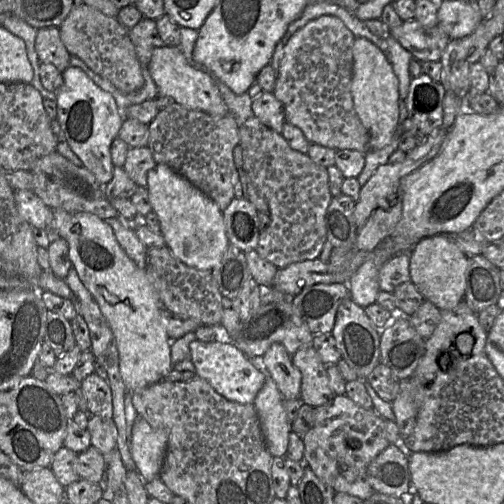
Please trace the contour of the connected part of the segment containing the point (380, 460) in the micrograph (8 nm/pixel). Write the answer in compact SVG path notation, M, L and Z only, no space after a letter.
M388 444L367 466L367 480L375 492L404 496L410 491L408 453L401 445Z

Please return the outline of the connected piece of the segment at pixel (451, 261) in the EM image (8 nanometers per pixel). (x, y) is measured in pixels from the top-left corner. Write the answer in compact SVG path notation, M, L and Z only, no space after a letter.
M443 236L423 238L408 253L410 257L410 281L424 300L440 311L454 309L463 299L466 285L468 257L457 245Z

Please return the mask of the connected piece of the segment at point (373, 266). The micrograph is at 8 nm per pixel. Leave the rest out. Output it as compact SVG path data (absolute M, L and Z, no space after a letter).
M373 260L365 261L348 279L349 298L366 308L374 304L379 290L378 272L382 265Z

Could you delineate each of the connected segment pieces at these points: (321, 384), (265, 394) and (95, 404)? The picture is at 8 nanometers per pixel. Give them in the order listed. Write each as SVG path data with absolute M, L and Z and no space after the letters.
M313 347L299 349L292 357L292 364L301 372L300 400L303 404L316 407L332 400L333 394L328 374Z
M261 357L253 358L252 361L265 376L264 384L253 401L265 444L272 456L283 457L287 451L290 426L282 395L262 363Z
M93 372L81 383L87 410L91 415L106 418L114 416L113 393L108 380L98 372Z

